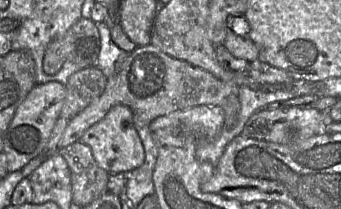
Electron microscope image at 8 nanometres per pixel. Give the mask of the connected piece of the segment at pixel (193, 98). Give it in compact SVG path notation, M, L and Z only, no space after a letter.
M152 44L137 46L117 64L116 72L108 77L104 92L69 121L58 148L80 141L82 135L115 105L122 104L132 110L135 127L136 121L149 125L155 118L176 110L197 105L222 106L223 100L237 93L238 88L204 69L170 57Z

